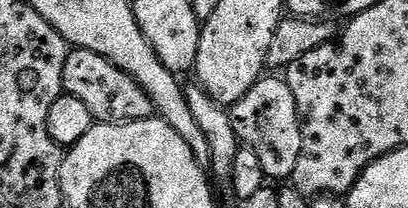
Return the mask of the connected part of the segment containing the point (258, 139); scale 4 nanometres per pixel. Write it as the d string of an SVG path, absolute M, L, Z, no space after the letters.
M263 76L234 105L229 106L232 131L245 148L260 159L260 167L267 178L293 178L296 159L300 153L300 129L298 108L292 99L292 91L281 76Z

